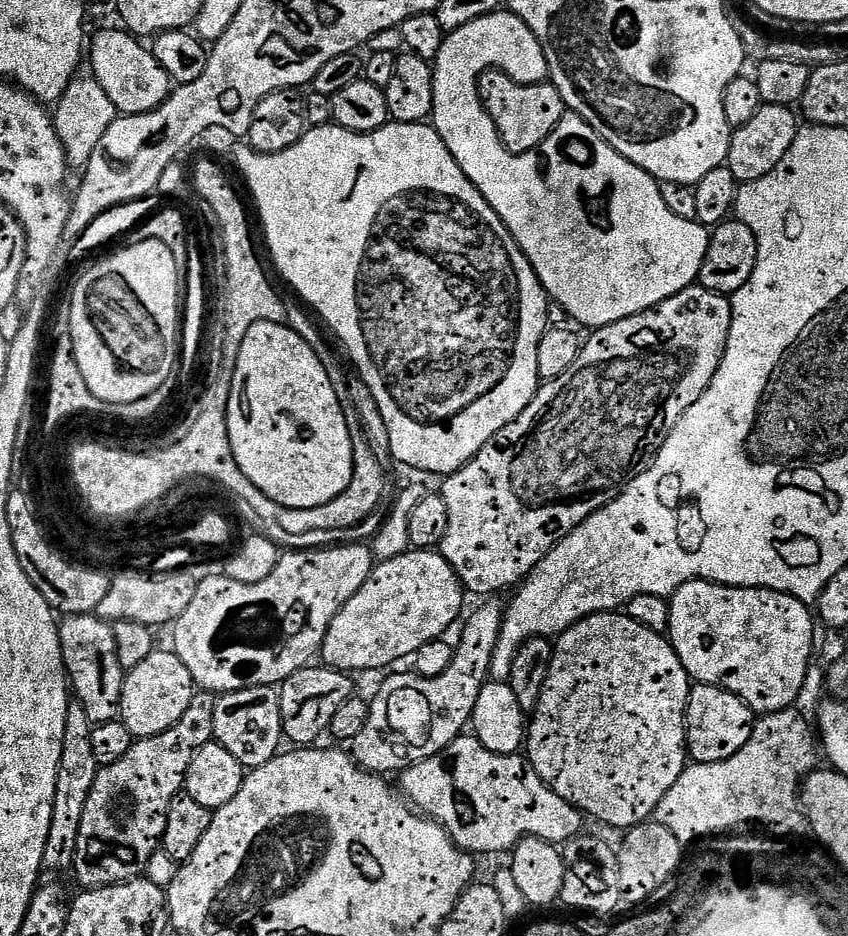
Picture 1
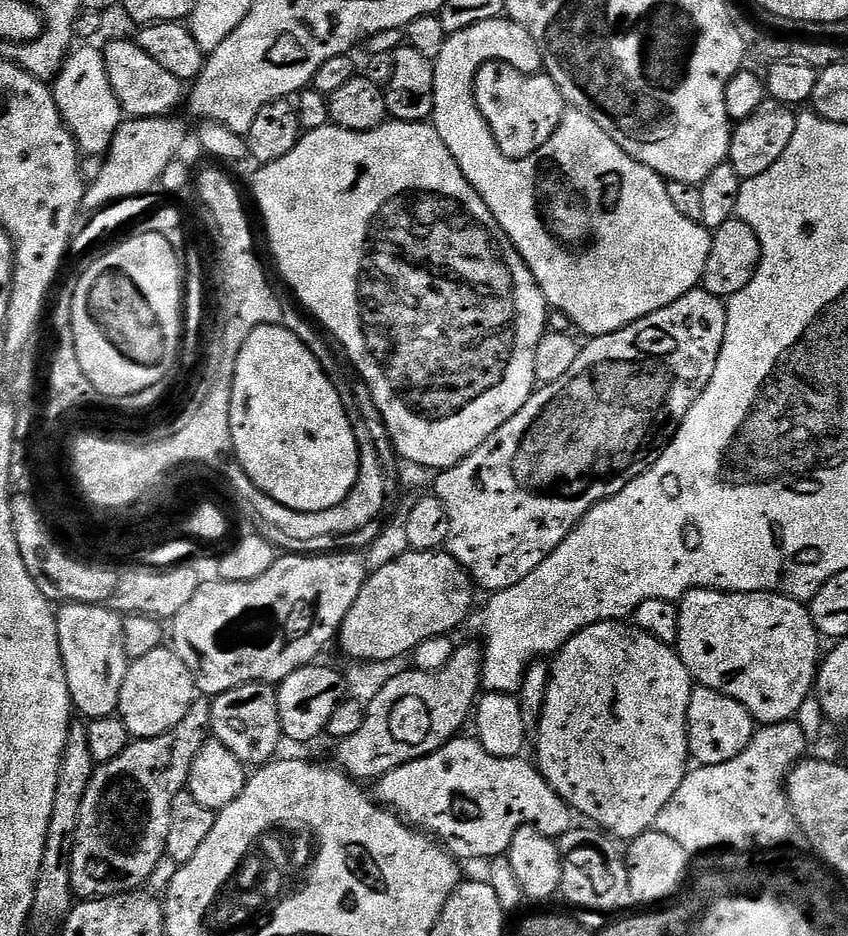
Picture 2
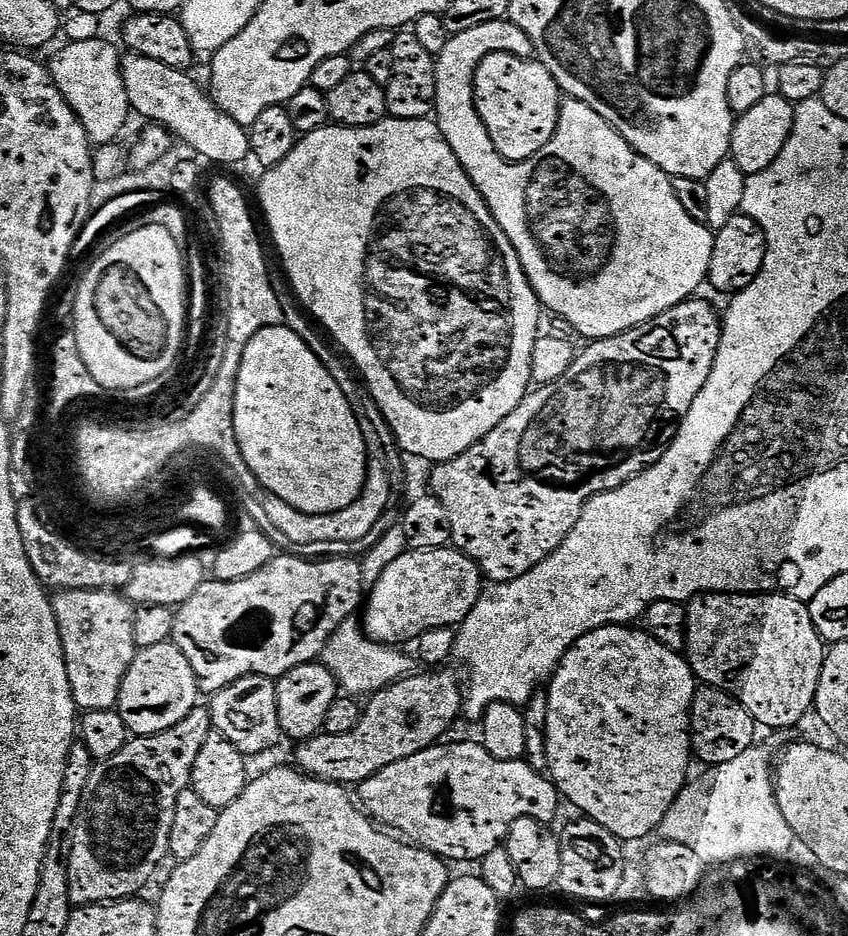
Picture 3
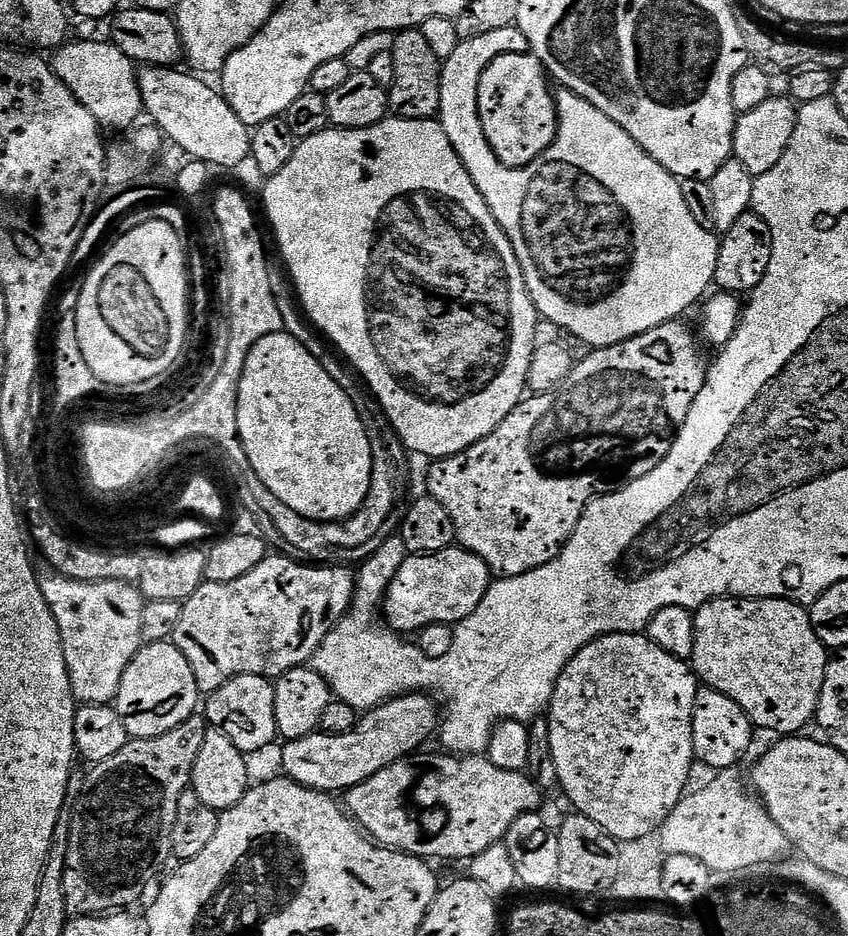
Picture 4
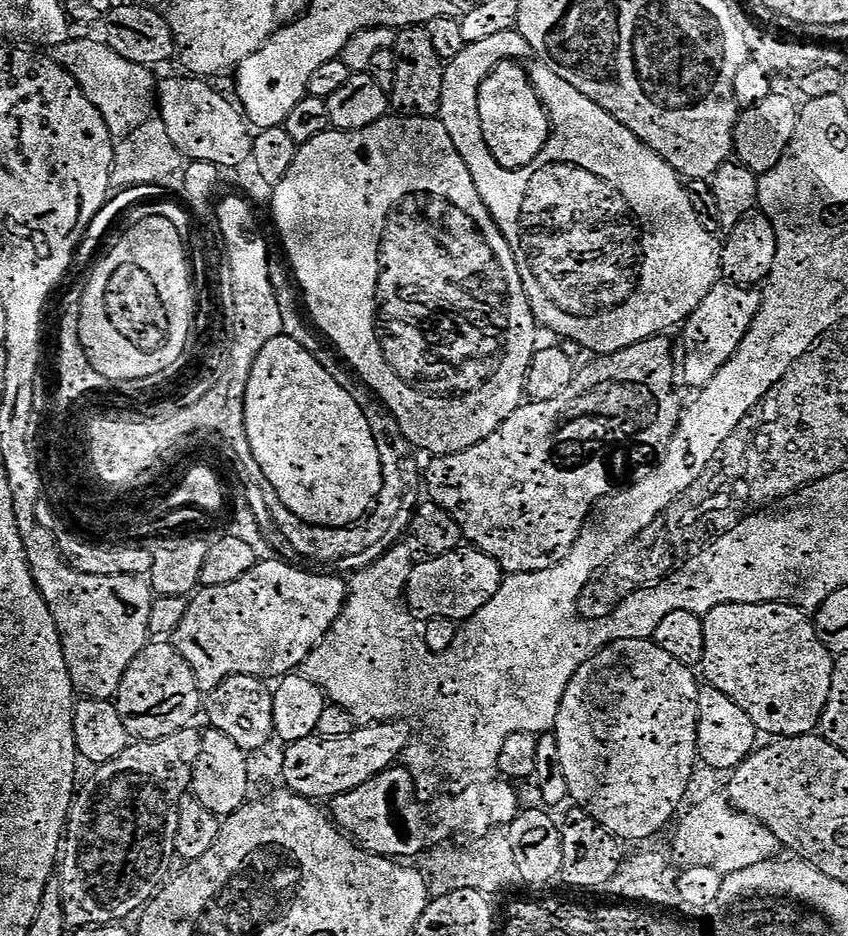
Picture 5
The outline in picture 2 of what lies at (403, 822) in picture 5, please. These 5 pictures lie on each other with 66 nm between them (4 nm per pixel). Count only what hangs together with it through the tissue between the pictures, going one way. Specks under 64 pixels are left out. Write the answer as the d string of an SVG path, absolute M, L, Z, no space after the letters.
M453 738L438 750L417 760L406 762L381 776L374 784L375 799L387 805L411 827L423 830L435 838L460 862L465 862L464 860L488 862L495 857L503 857L514 834L520 828L536 828L542 834L553 838L562 837L573 828L572 809L544 781L544 775L535 763L527 764L524 758L495 757L484 749L479 739L460 739Z

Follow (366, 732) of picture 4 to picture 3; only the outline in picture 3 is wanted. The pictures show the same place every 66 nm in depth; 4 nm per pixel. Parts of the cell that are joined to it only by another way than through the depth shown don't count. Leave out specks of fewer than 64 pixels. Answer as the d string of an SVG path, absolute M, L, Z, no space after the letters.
M436 670L433 676L416 676L410 674L403 680L397 680L395 684L389 684L382 691L375 693L363 705L358 726L350 730L350 734L338 734L337 736L325 736L317 734L311 740L303 741L296 752L295 767L305 776L313 780L329 780L332 784L341 786L358 786L366 778L378 774L386 766L394 762L402 762L402 758L410 758L410 754L418 754L422 750L431 748L443 741L448 732L448 727L462 716L465 702L465 693L462 684L455 680L448 670Z

